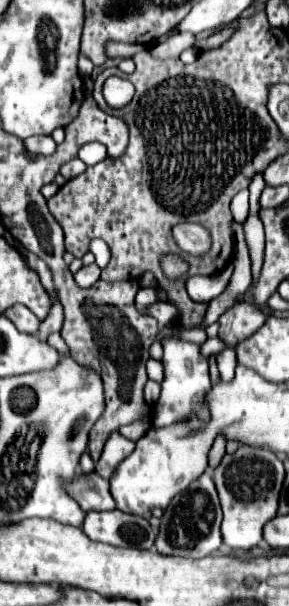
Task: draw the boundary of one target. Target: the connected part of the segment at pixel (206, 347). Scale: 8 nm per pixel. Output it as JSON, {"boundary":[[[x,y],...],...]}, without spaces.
{"boundary":[[[216,336],[216,338],[208,338],[208,340],[202,344],[202,352],[204,352],[204,356],[218,354],[218,352],[222,352],[224,348],[228,348],[228,344],[226,344],[224,340],[220,340],[218,336]]]}

